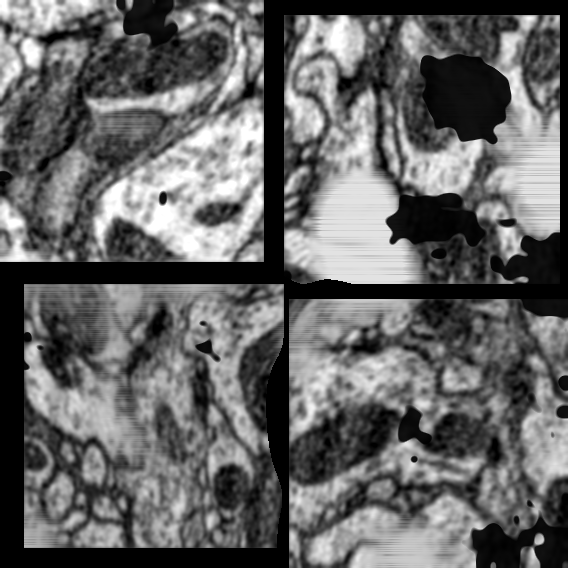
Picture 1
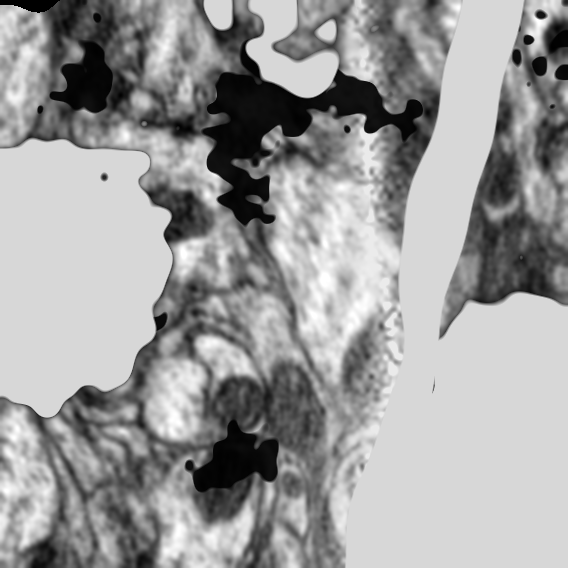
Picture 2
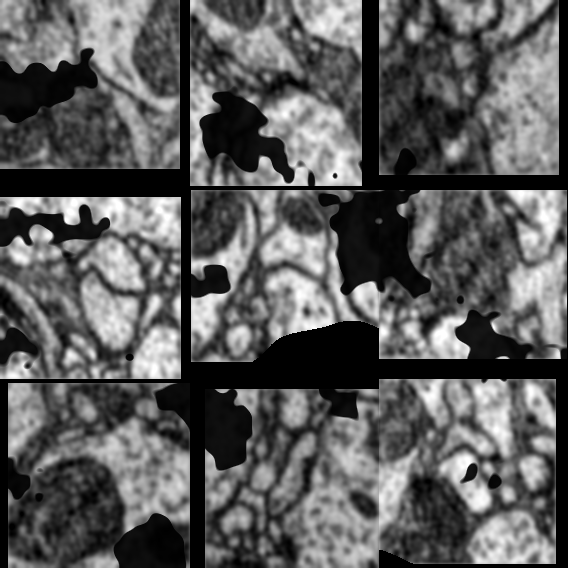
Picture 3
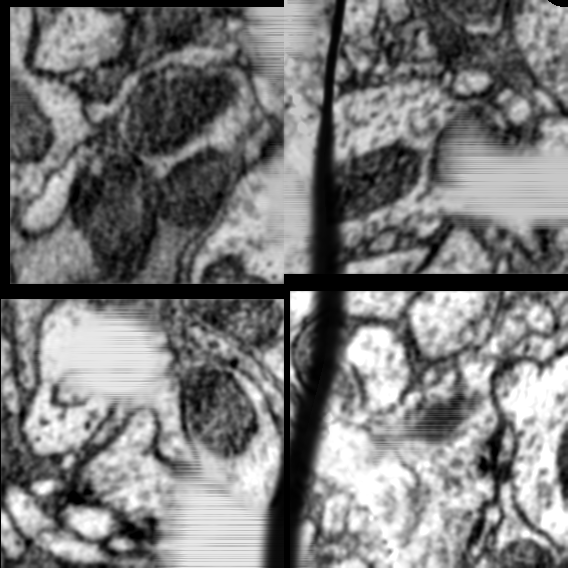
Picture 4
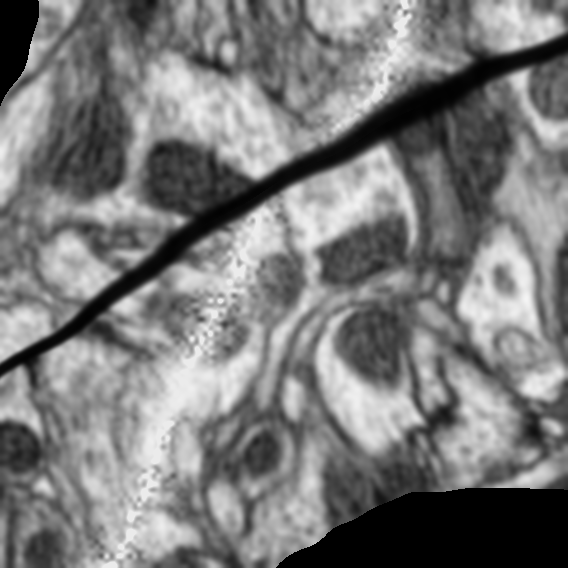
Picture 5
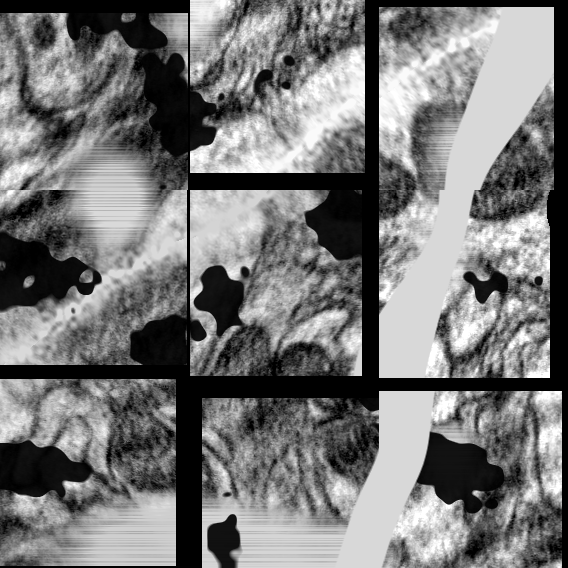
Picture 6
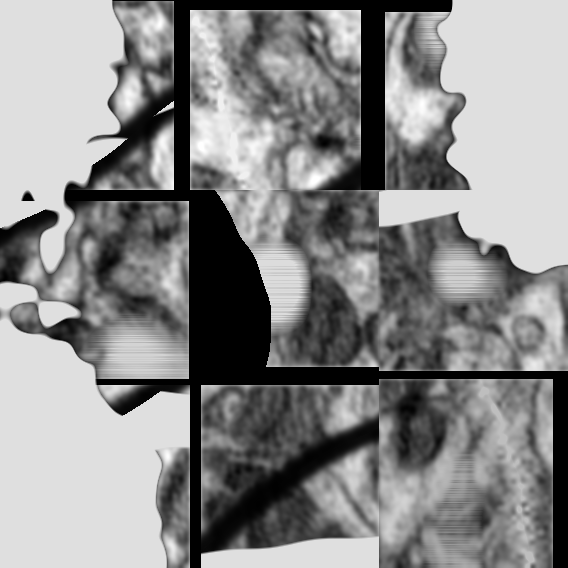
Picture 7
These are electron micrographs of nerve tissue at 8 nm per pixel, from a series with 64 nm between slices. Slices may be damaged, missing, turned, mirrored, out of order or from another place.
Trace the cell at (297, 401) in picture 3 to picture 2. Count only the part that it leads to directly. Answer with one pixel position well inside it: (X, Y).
(76, 450)

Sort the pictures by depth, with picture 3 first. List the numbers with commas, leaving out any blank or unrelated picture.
3, 2, 6, 7, 4, 5, 1

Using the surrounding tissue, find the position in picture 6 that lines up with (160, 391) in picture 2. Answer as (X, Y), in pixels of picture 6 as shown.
(437, 366)

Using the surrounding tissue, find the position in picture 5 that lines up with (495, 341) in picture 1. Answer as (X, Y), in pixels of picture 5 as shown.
(110, 22)

